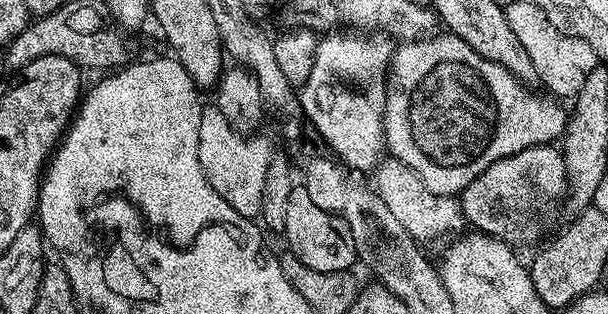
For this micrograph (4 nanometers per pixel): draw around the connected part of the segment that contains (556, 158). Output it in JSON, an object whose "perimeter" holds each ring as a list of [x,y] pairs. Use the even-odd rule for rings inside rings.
{"perimeter":[[[552,144],[530,146],[526,150],[518,150],[518,154],[510,154],[498,162],[490,165],[485,172],[478,174],[470,186],[466,186],[458,199],[460,209],[464,211],[464,219],[475,231],[486,236],[493,236],[495,240],[513,246],[532,244],[540,236],[540,212],[547,210],[551,204],[556,204],[568,195],[568,178],[564,165],[564,153]]]}

